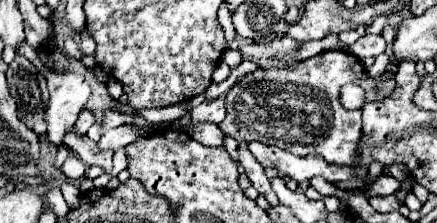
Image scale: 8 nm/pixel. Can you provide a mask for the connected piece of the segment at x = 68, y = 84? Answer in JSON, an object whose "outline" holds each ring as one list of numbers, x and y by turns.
{"outline":[[26,41,22,42,17,48,17,53,25,56,35,67,38,72,42,73,47,80,48,90,50,90,50,102,48,102,48,110,46,110,46,122,48,122,48,140,54,146,59,149,64,146,63,138,66,128,74,126,76,120,78,120,78,114,84,110,88,98,90,98,90,86,88,82,84,80,82,74,72,74,72,72,66,72,66,74,55,74,48,70,42,61,38,58,37,52,27,44]]}

